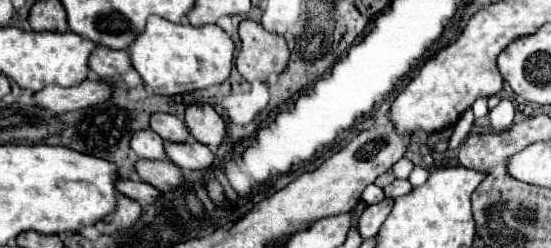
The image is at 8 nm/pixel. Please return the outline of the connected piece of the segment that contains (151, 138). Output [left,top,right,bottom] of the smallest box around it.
[130,130,170,162]

